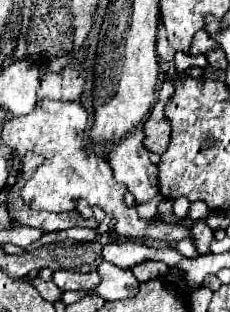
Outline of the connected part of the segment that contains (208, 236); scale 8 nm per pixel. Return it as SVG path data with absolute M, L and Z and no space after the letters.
M199 219L199 221L193 223L191 231L193 231L193 235L195 235L195 243L197 243L195 247L197 247L197 251L199 251L201 255L209 255L209 245L211 245L211 241L213 241L213 229L211 229L203 219Z

